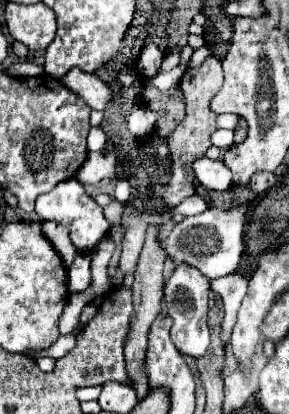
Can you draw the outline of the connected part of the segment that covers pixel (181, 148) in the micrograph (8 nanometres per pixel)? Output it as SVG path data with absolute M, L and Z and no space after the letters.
M207 57L204 62L194 71L186 71L184 77L180 79L180 89L184 93L186 99L186 117L184 121L166 137L168 147L170 147L170 157L172 157L172 177L166 185L156 185L154 191L158 197L164 199L166 207L164 213L170 213L172 209L178 207L178 203L190 195L196 193L196 185L194 185L194 171L192 171L192 163L200 157L206 155L210 143L212 133L216 131L216 113L212 113L210 109L210 101L212 97L218 93L218 89L222 87L224 82L222 63L214 57Z

